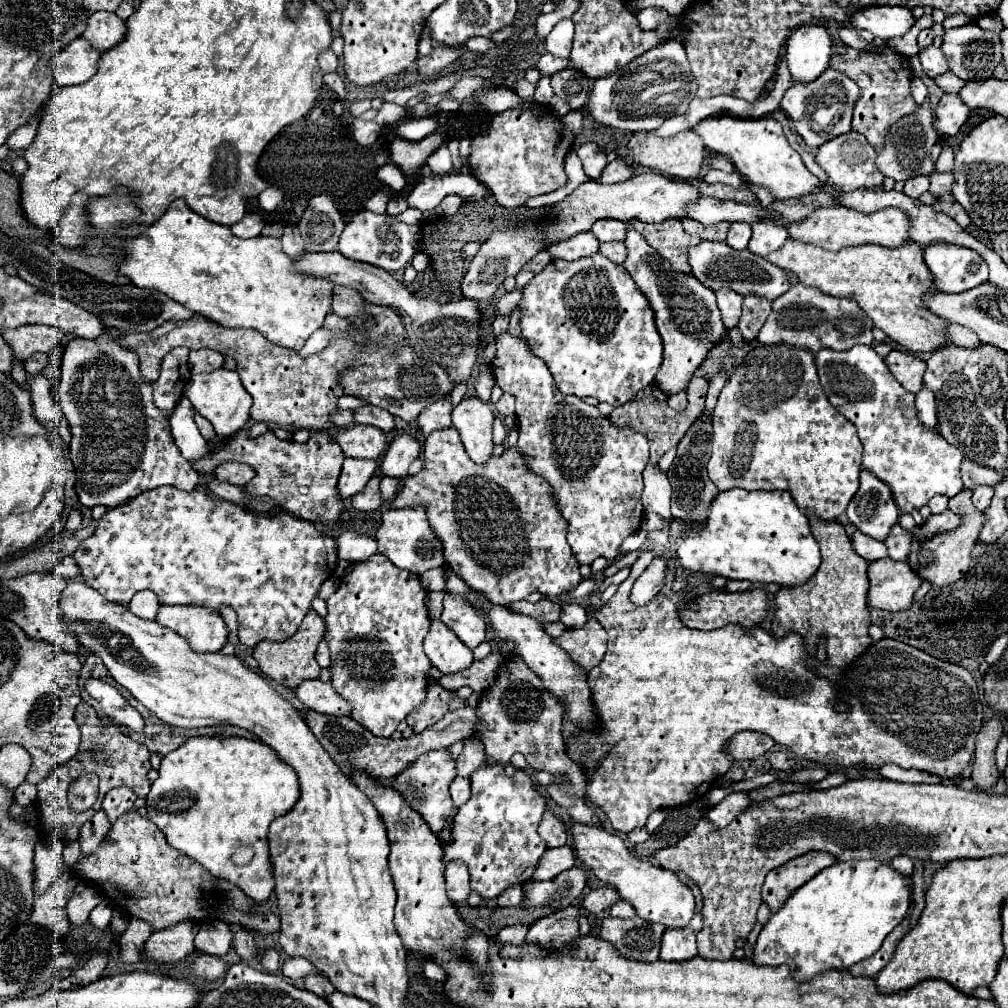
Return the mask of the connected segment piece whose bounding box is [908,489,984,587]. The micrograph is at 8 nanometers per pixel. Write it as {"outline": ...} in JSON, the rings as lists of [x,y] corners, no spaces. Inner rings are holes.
{"outline":[[[962,489],[956,497],[950,499],[950,509],[958,515],[962,515],[962,525],[954,531],[948,533],[938,533],[932,539],[918,541],[912,545],[912,559],[908,557],[908,565],[912,565],[912,571],[922,579],[928,581],[932,587],[946,587],[954,581],[958,581],[966,571],[968,571],[968,559],[970,559],[970,549],[978,541],[980,527],[984,523],[984,517],[980,511],[974,509],[970,501],[970,491]]]}

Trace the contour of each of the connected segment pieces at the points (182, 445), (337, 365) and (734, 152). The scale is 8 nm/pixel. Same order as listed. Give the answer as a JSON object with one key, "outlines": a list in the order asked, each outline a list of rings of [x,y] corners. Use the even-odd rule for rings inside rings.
{"outlines":[[[[180,399],[174,413],[172,413],[172,421],[170,421],[170,427],[172,427],[172,435],[174,435],[174,441],[180,449],[180,453],[192,461],[192,459],[198,459],[202,457],[204,453],[210,451],[208,447],[208,441],[204,441],[204,437],[200,435],[194,419],[192,419],[192,405],[188,403],[188,399]]],[[[334,311],[324,319],[324,329],[336,333],[330,345],[312,357],[298,357],[296,351],[272,345],[264,335],[254,329],[230,329],[220,323],[206,319],[202,315],[194,315],[188,321],[166,321],[150,333],[122,333],[120,343],[140,355],[140,371],[144,381],[156,381],[160,373],[160,361],[172,347],[188,347],[188,349],[216,349],[238,363],[238,375],[252,395],[252,411],[250,419],[256,423],[274,423],[286,427],[290,431],[308,429],[308,431],[334,431],[330,415],[338,411],[338,399],[344,395],[340,389],[340,377],[350,369],[352,357],[358,357],[354,351],[356,343],[344,337],[352,329],[352,321],[346,317],[338,317]]],[[[714,115],[696,125],[694,131],[704,139],[710,151],[726,155],[748,183],[768,189],[776,201],[814,195],[824,189],[824,183],[806,169],[802,157],[788,145],[782,125],[772,117],[740,119],[732,115]]]]}

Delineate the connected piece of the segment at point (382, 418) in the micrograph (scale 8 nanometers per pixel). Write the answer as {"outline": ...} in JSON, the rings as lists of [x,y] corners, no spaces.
{"outline":[[[374,405],[354,409],[354,417],[356,417],[356,423],[374,425],[374,427],[386,431],[386,433],[394,431],[394,427],[396,427],[396,419],[388,411],[380,409],[380,407],[374,407]]]}

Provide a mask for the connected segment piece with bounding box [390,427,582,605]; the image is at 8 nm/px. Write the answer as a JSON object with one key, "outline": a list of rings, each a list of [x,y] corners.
{"outline":[[[450,427],[430,433],[424,441],[424,469],[414,477],[406,477],[394,501],[390,503],[392,509],[414,509],[416,505],[424,507],[428,513],[432,531],[444,545],[446,563],[472,589],[496,605],[512,605],[526,599],[534,591],[548,599],[556,599],[572,591],[582,581],[580,565],[576,557],[572,557],[566,541],[568,523],[558,511],[558,501],[552,493],[552,487],[532,473],[532,469],[528,469],[526,457],[520,457],[516,447],[508,447],[500,457],[490,457],[490,461],[484,465],[476,465],[468,457],[456,429]]]}

